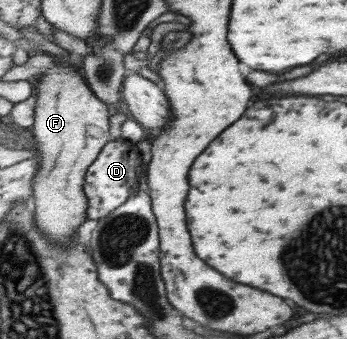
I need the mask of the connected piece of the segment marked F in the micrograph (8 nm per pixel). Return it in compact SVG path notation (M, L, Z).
M74 63L70 66L58 66L56 65L54 68L51 68L46 74L42 74L34 79L35 91L39 94L37 98L37 105L35 108L35 123L33 124L33 134L34 140L37 141L38 154L41 155L41 165L38 171L38 174L35 178L35 187L34 194L31 200L34 203L34 220L36 220L36 224L42 228L42 232L46 232L48 236L50 236L50 240L54 242L54 244L60 244L60 246L66 246L70 240L72 240L72 236L76 236L78 238L78 226L82 226L82 224L86 223L88 218L87 210L89 208L89 198L85 193L85 176L90 167L93 166L94 161L98 158L98 155L101 154L102 149L108 144L110 140L110 115L112 111L110 111L109 106L103 101L100 100L96 96L96 93L93 91L91 86L86 82L86 78L82 77L80 74L80 70L77 68L79 65Z

